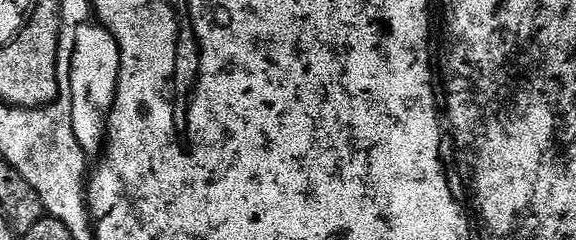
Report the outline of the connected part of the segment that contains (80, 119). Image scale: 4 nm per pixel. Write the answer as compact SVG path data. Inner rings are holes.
M99 24L79 27L75 32L73 58L69 74L69 94L73 112L69 115L76 142L86 157L96 157L103 148L107 128L106 110L116 97L118 76L121 71L121 50L113 38L113 34ZM95 102L101 110L93 110Z

